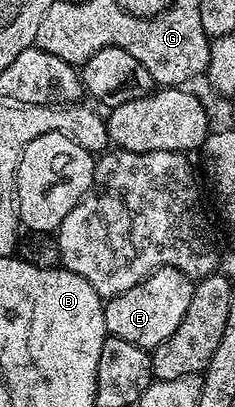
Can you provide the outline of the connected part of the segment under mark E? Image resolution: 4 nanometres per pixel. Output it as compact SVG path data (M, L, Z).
M161 267L153 271L147 279L140 281L140 285L132 285L124 293L120 293L115 299L105 300L102 312L104 313L104 325L106 326L107 335L120 337L120 341L132 341L132 345L140 345L147 349L158 347L176 329L180 329L180 321L184 321L184 313L188 313L188 305L192 301L195 280L190 279L180 269L175 267Z

